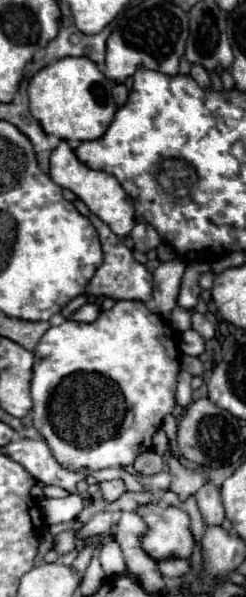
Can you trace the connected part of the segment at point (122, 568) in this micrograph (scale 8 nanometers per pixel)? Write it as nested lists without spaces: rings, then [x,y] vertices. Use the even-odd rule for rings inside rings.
[[[108,542],[102,546],[100,550],[100,566],[106,572],[106,576],[118,576],[118,574],[126,574],[126,562],[124,556],[120,552],[118,542]]]

